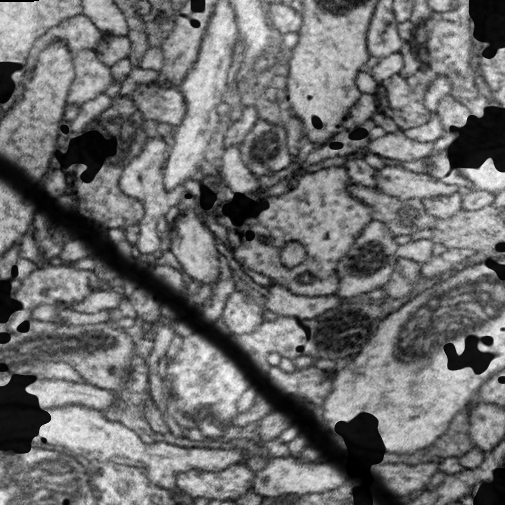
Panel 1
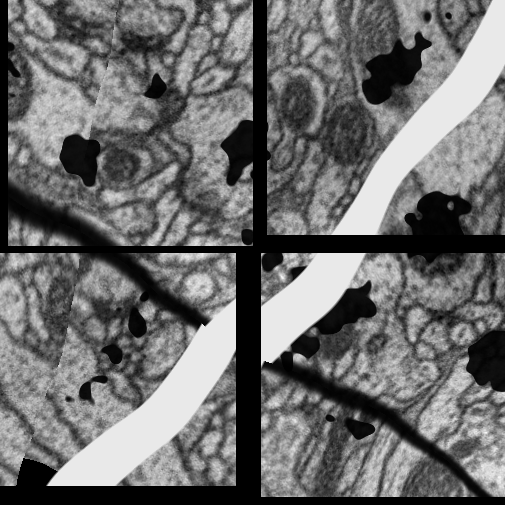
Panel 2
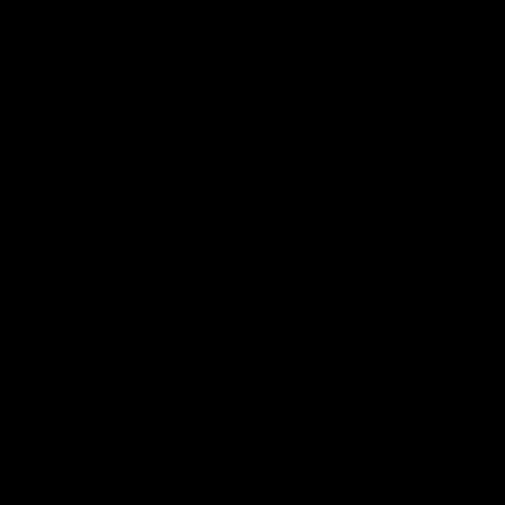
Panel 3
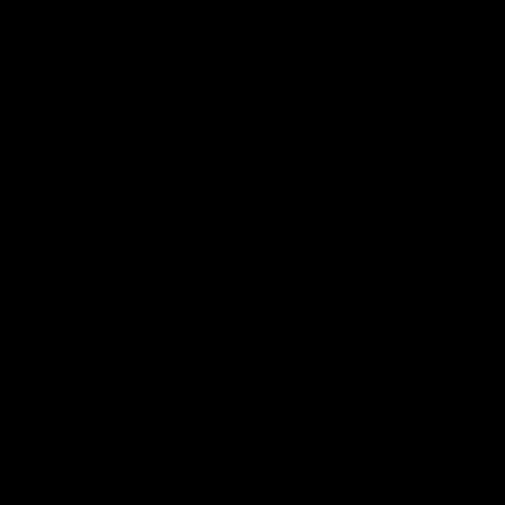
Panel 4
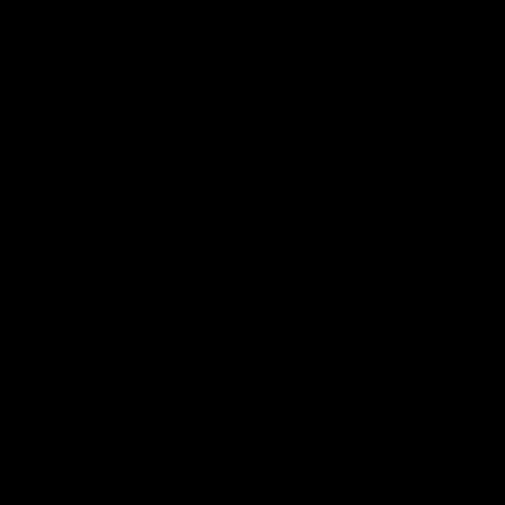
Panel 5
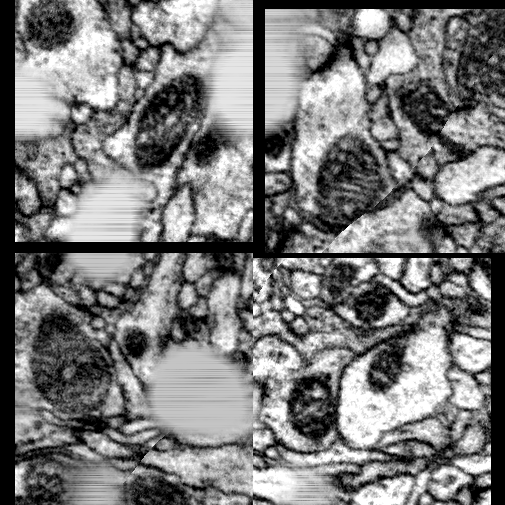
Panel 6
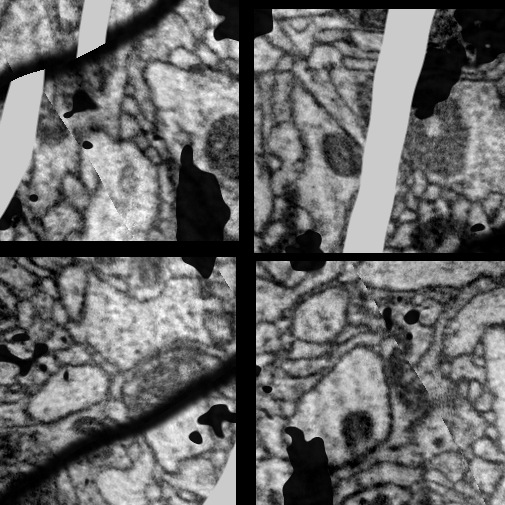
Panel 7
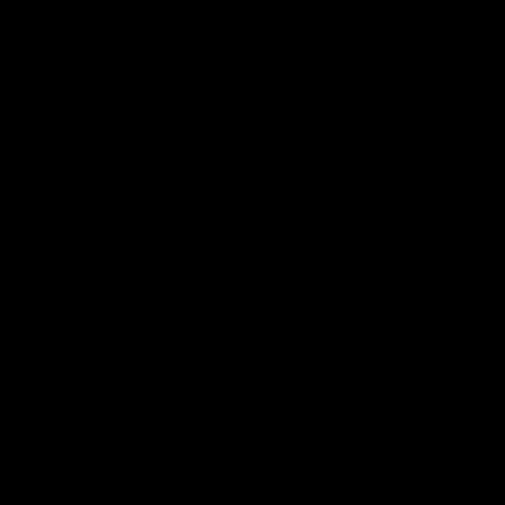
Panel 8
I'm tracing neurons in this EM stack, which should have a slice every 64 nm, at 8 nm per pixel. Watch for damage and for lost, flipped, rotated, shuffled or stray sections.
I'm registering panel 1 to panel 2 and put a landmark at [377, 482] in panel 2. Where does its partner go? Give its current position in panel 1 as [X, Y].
[56, 407]

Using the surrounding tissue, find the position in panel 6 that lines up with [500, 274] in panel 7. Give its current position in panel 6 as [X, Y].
[216, 456]

